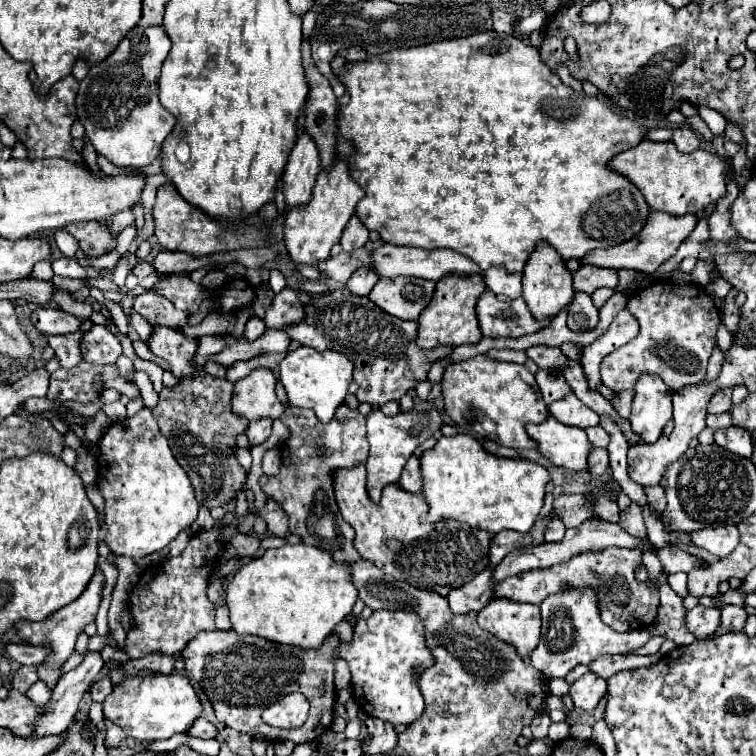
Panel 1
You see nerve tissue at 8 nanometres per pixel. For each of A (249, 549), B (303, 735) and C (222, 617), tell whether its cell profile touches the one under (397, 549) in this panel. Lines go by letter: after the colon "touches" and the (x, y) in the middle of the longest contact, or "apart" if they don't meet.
A: apart
B: apart
C: apart

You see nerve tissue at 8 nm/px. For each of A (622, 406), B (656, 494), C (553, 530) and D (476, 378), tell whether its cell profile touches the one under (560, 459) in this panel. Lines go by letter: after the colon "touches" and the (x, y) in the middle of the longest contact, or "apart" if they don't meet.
A: apart
B: apart
C: apart
D: touches (528, 433)

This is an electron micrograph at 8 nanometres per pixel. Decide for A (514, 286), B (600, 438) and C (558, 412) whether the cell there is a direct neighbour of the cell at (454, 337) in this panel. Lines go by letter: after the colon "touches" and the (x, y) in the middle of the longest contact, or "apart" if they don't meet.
A: touches (484, 282)
B: apart
C: apart

